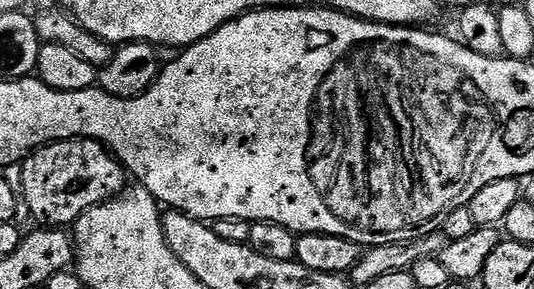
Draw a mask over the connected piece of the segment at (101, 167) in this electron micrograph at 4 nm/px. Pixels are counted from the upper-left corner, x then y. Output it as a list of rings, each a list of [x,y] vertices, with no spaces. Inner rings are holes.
[[[68,138],[64,142],[50,142],[47,146],[32,151],[24,159],[19,170],[18,186],[22,191],[23,205],[40,221],[37,223],[47,224],[52,228],[71,227],[76,218],[82,216],[82,212],[110,201],[126,188],[126,171],[122,163],[112,155],[103,142],[95,142],[92,138]]]

